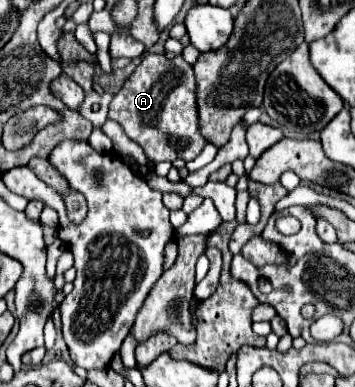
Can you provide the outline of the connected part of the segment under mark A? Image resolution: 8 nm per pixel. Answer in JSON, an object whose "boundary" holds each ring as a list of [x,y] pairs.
{"boundary":[[[147,54],[143,62],[135,68],[111,102],[109,120],[121,124],[125,134],[137,142],[151,162],[173,162],[175,158],[193,160],[199,156],[205,138],[197,130],[197,102],[195,102],[195,74],[193,66],[187,64],[181,56],[169,60],[163,54]]]}

